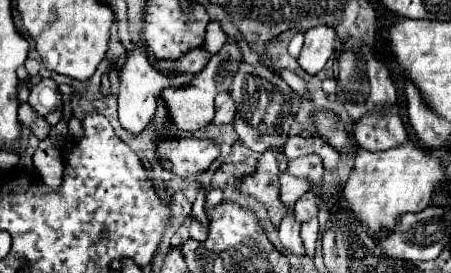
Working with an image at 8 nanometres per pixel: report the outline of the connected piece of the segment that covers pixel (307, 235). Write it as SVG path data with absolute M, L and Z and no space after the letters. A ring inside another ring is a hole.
M312 218L312 220L308 220L308 222L302 224L300 238L302 238L302 244L306 248L306 254L314 256L314 252L316 252L316 240L318 240L318 218Z

